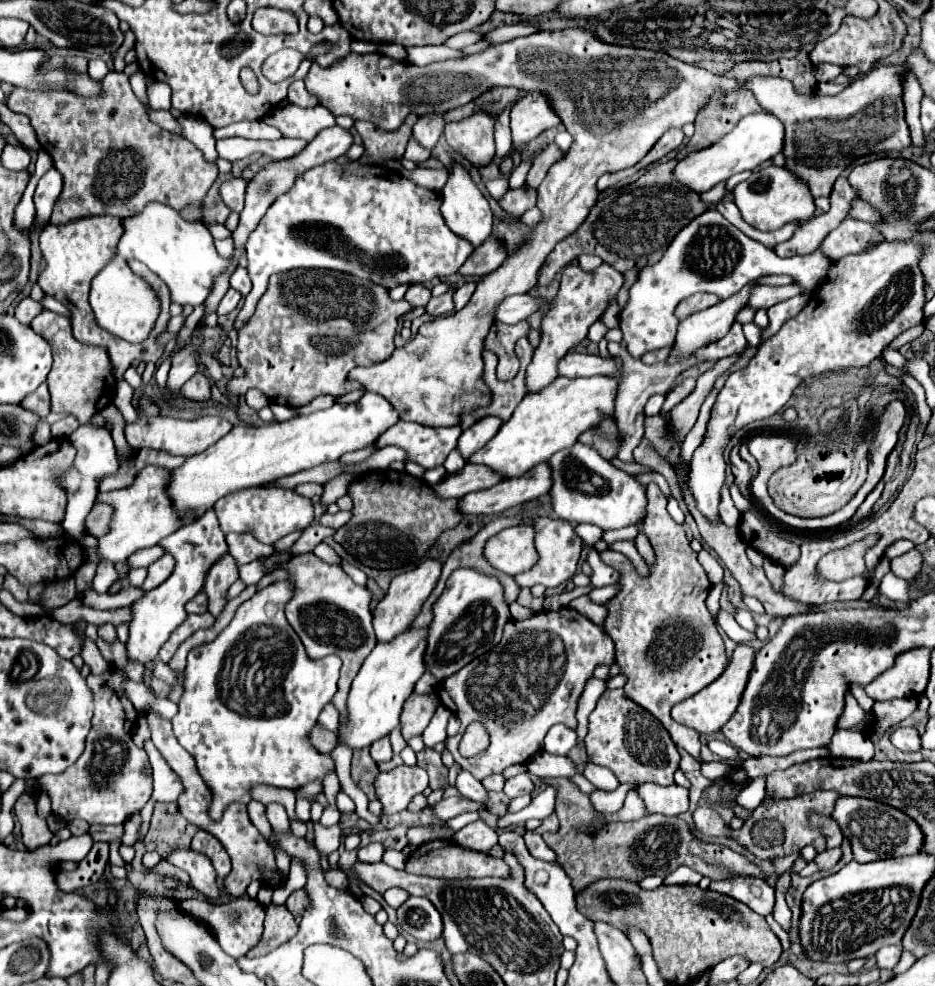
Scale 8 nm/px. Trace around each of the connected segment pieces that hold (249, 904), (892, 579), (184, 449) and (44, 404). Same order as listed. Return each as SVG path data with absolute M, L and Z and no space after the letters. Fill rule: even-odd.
M236 898L232 900L230 904L224 904L224 906L212 906L212 902L206 902L206 900L184 900L178 904L178 908L190 912L190 916L194 918L202 918L204 922L210 922L210 928L214 930L220 946L232 956L232 958L240 958L244 956L250 948L254 948L260 938L262 938L262 922L264 922L264 916L266 916L266 910L262 904L258 904L256 900L250 900L250 898ZM228 912L238 912L240 918L238 920L232 920L228 916Z
M888 572L880 580L880 586L878 588L880 588L880 592L884 596L888 596L894 602L902 602L902 604L910 604L912 602L910 600L910 594L908 594L908 582L902 580L902 578L898 578L898 576L894 576L892 572Z
M138 416L134 424L126 424L126 440L132 448L154 448L154 450L166 450L170 454L180 456L196 456L202 454L208 446L216 444L222 436L226 436L232 430L232 424L220 416L204 416L196 420L178 420L168 416Z
M40 384L32 394L28 394L22 402L22 408L36 412L40 418L46 418L50 412L50 394L46 384Z

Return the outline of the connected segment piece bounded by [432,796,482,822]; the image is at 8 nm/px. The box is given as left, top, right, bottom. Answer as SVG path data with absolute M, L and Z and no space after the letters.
M460 796L444 798L444 800L440 800L438 804L432 806L434 816L442 822L446 822L446 820L450 820L450 818L462 814L462 812L470 812L470 810L482 810L482 808L478 808L472 800L466 800L466 798L460 798Z

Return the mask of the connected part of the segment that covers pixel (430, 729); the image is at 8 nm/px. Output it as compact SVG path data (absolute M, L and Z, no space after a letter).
M440 705L430 724L424 730L422 737L426 747L433 748L436 744L447 739L446 727L452 713L444 705Z

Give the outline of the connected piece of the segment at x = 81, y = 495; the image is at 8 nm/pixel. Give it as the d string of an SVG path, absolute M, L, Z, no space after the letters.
M92 422L82 424L82 426L78 426L78 430L74 430L70 434L68 440L76 448L74 464L68 470L56 472L54 480L62 486L62 490L66 492L66 498L68 498L68 508L66 508L66 518L62 522L62 528L74 540L80 540L82 538L82 520L88 516L90 508L94 506L94 500L96 500L96 494L98 494L98 486L106 476L118 472L118 460L116 460L116 448L114 448L112 436L110 436L106 426L94 426Z

